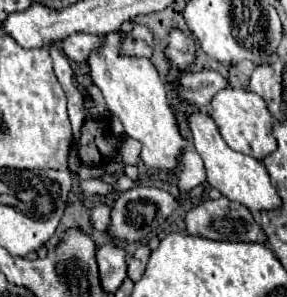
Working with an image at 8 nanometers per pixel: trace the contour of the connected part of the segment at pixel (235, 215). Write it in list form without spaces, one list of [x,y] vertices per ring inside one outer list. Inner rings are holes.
[[[225,196],[217,200],[205,200],[199,206],[191,208],[185,216],[185,226],[189,234],[205,236],[211,240],[259,244],[267,242],[253,214],[243,204],[231,202]]]

